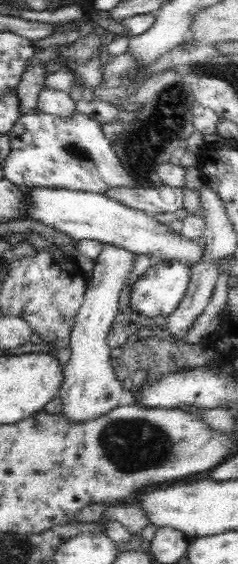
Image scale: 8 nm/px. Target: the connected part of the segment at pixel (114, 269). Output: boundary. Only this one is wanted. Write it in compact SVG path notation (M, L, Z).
M104 245L101 254L94 262L91 283L87 284L84 302L79 306L69 336L72 354L64 365L64 380L56 396L62 403L62 414L74 424L100 418L100 415L120 406L123 391L121 381L116 379L114 369L110 365L110 348L106 344L106 337L113 323L122 318L118 300L135 267L135 256L122 247Z

